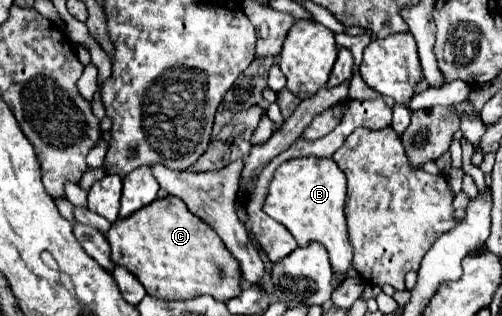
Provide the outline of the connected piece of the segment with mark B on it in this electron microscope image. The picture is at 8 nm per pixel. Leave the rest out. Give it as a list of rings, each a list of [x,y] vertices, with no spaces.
[[[297,158],[281,164],[271,180],[269,194],[265,200],[265,212],[281,222],[297,240],[299,246],[309,242],[321,242],[331,258],[333,272],[339,276],[339,282],[345,280],[345,274],[353,270],[353,246],[347,232],[345,218],[345,200],[347,200],[347,176],[331,158]]]

